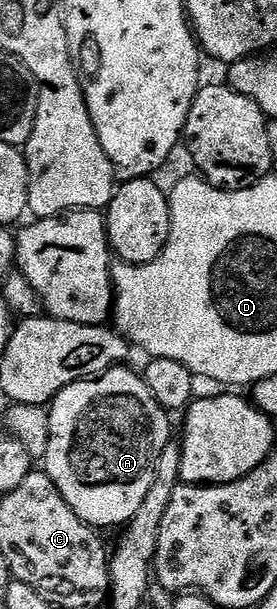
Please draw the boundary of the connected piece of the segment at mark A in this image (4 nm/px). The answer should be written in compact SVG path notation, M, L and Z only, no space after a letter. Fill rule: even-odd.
M118 365L112 367L109 371L104 371L96 379L75 381L61 390L53 398L52 403L48 404L49 420L51 421L51 441L47 445L47 453L43 460L43 470L46 475L51 477L51 481L59 489L59 493L67 501L67 505L71 505L73 512L94 529L117 526L117 528L120 528L122 525L128 524L129 520L135 517L135 513L139 513L139 505L143 505L143 497L147 497L147 493L155 481L155 465L159 461L159 453L163 453L163 449L171 442L171 435L169 435L170 416L161 408L159 401L155 401L151 389L147 389L144 378L138 372L136 375L135 372L128 371L127 368L128 366Z

